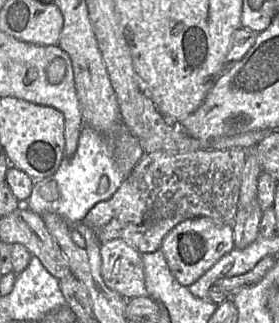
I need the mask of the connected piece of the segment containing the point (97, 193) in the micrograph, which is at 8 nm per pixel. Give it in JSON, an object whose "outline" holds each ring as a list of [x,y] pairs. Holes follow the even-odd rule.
{"outline":[[[84,125],[75,154],[65,157],[53,175],[34,180],[31,195],[22,205],[40,216],[54,212],[66,220],[82,222],[97,203],[113,196],[125,178],[119,171],[110,139],[92,127]],[[50,183],[55,183],[59,192],[59,197],[54,201],[45,200],[40,193],[40,189]]]}

